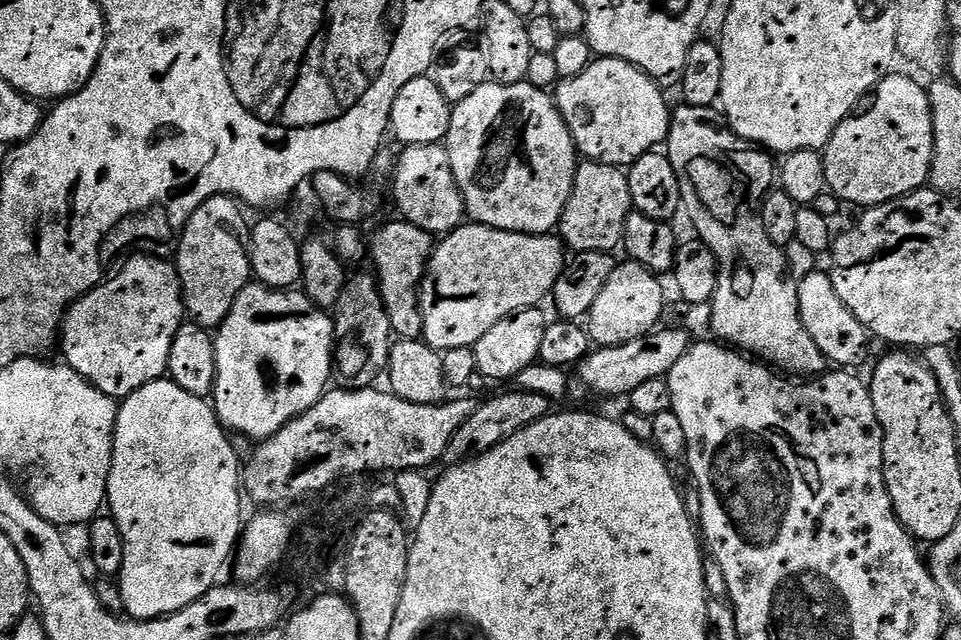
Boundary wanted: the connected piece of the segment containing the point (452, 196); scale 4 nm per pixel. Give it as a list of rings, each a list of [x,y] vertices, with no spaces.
[[[443,143],[405,147],[401,152],[404,153],[396,164],[396,181],[392,184],[396,208],[404,215],[401,217],[407,223],[433,234],[447,234],[461,227],[466,214],[464,199],[456,189],[448,162],[448,151],[444,149]]]

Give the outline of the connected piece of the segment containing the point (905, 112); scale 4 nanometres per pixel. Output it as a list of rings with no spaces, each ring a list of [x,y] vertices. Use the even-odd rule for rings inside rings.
[[[896,75],[885,76],[876,85],[871,97],[872,105],[864,113],[861,111],[843,120],[834,130],[828,147],[823,149],[824,183],[827,191],[845,205],[860,204],[861,209],[876,208],[880,204],[917,192],[929,183],[934,154],[934,126],[928,93],[925,85],[920,85],[918,81]]]

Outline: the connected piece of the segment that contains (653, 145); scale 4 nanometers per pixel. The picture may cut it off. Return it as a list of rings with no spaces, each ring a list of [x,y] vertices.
[[[609,56],[593,59],[582,74],[569,80],[560,80],[554,88],[556,109],[566,122],[576,151],[585,161],[598,164],[630,166],[638,158],[659,149],[667,141],[670,123],[670,107],[664,101],[661,85],[651,76],[638,70],[630,62],[615,60]]]

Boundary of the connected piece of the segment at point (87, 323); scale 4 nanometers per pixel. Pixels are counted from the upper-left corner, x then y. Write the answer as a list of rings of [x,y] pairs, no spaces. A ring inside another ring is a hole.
[[[138,254],[125,259],[122,267],[124,269],[117,276],[109,275],[104,283],[73,302],[64,313],[58,332],[58,348],[64,351],[63,363],[102,394],[113,398],[128,397],[167,373],[170,346],[186,312],[176,269],[167,259]]]

